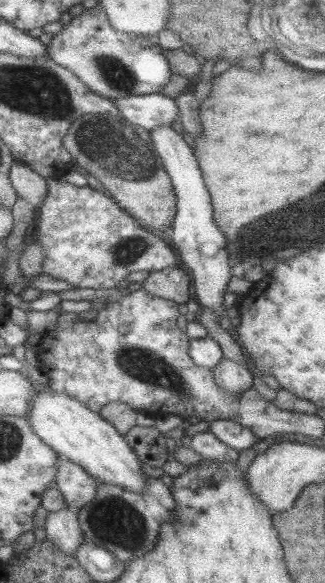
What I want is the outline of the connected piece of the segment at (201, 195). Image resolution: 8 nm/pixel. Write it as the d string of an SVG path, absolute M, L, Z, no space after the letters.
M172 126L153 127L150 141L161 159L162 167L171 181L175 193L175 216L173 217L172 238L170 241L178 249L178 262L187 273L192 275L192 285L200 309L212 309L216 321L221 323L220 313L223 310L222 298L224 288L231 277L231 262L226 251L224 234L216 227L212 219L211 197L200 177L201 173L194 157L193 150Z

